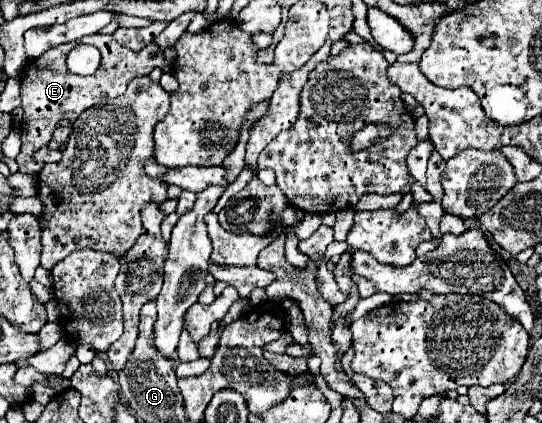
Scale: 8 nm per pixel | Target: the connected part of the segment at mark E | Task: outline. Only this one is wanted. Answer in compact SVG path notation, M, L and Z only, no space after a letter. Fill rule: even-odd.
M103 35L84 36L84 43L94 45L102 55L98 71L94 75L90 75L90 77L72 75L66 69L66 57L68 57L70 49L74 47L74 43L60 45L60 49L48 51L40 59L34 59L34 61L30 61L26 65L26 73L22 77L22 109L24 109L24 119L22 119L22 129L20 129L20 133L22 133L22 149L20 149L18 157L16 157L18 169L22 173L42 171L44 163L34 163L32 155L40 147L48 145L58 121L62 121L62 119L74 121L74 119L78 119L78 115L84 109L94 107L94 105L102 105L102 103L106 103L106 101L110 101L114 97L124 95L130 79L134 79L136 75L148 75L156 67L160 67L162 73L170 71L170 65L166 63L164 53L154 43L146 45L140 53L134 53L134 51L122 47L116 39L107 39L107 36Z

